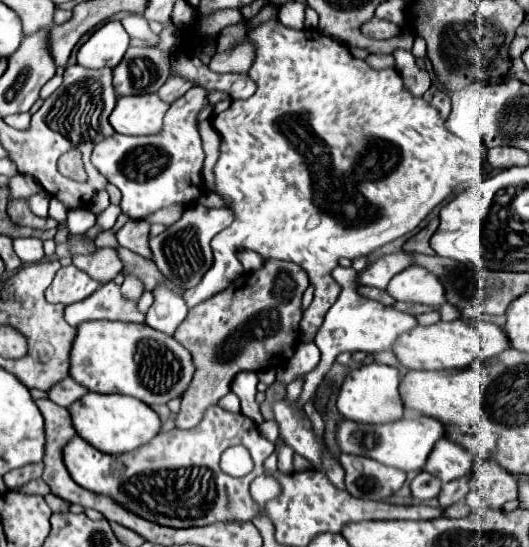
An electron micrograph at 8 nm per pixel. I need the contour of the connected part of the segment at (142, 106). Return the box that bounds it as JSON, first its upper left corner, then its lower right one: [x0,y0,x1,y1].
[109,94,169,134]

